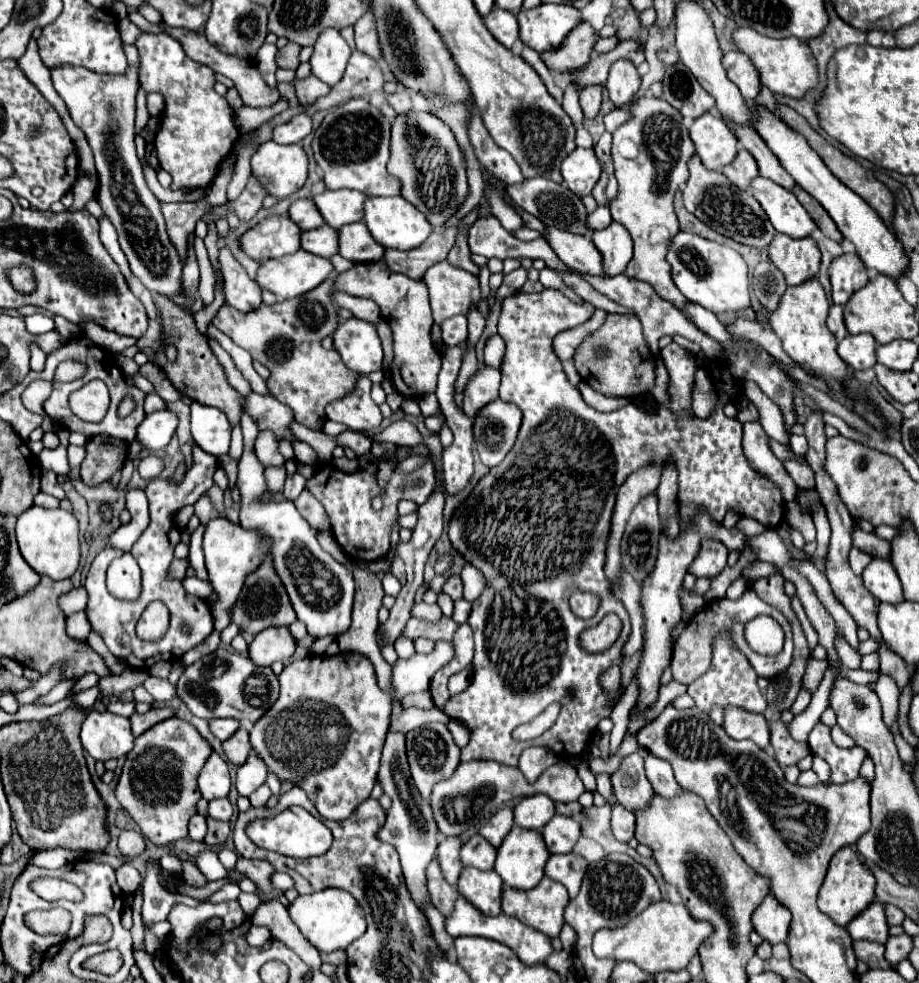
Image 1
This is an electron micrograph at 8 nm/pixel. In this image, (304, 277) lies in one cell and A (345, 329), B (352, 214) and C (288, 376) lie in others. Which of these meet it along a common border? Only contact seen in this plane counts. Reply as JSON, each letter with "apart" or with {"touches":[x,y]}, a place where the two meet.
{"A":"apart","B":"apart","C":{"touches":[315,287]}}

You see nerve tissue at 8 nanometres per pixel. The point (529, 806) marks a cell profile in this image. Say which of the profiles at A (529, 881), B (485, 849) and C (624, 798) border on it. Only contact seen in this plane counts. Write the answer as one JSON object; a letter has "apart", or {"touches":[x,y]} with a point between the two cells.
{"A":{"touches":[526,828]},"B":"apart","C":"apart"}

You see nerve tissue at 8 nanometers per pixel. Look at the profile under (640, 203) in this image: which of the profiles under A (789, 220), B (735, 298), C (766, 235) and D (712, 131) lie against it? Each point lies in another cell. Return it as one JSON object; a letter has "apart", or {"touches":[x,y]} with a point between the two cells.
{"A":"apart","B":{"touches":[671,271]},"C":{"touches":[688,171]},"D":{"touches":[691,140]}}

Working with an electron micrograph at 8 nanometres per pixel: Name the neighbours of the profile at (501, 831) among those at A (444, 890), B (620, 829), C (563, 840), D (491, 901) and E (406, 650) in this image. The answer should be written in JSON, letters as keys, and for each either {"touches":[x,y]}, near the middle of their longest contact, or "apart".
{"A":"apart","B":"apart","C":"apart","D":"apart","E":"apart"}

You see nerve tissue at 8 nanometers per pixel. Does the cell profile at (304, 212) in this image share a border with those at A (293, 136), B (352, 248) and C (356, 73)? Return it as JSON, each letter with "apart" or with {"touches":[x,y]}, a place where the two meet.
{"A":"apart","B":"apart","C":"apart"}

